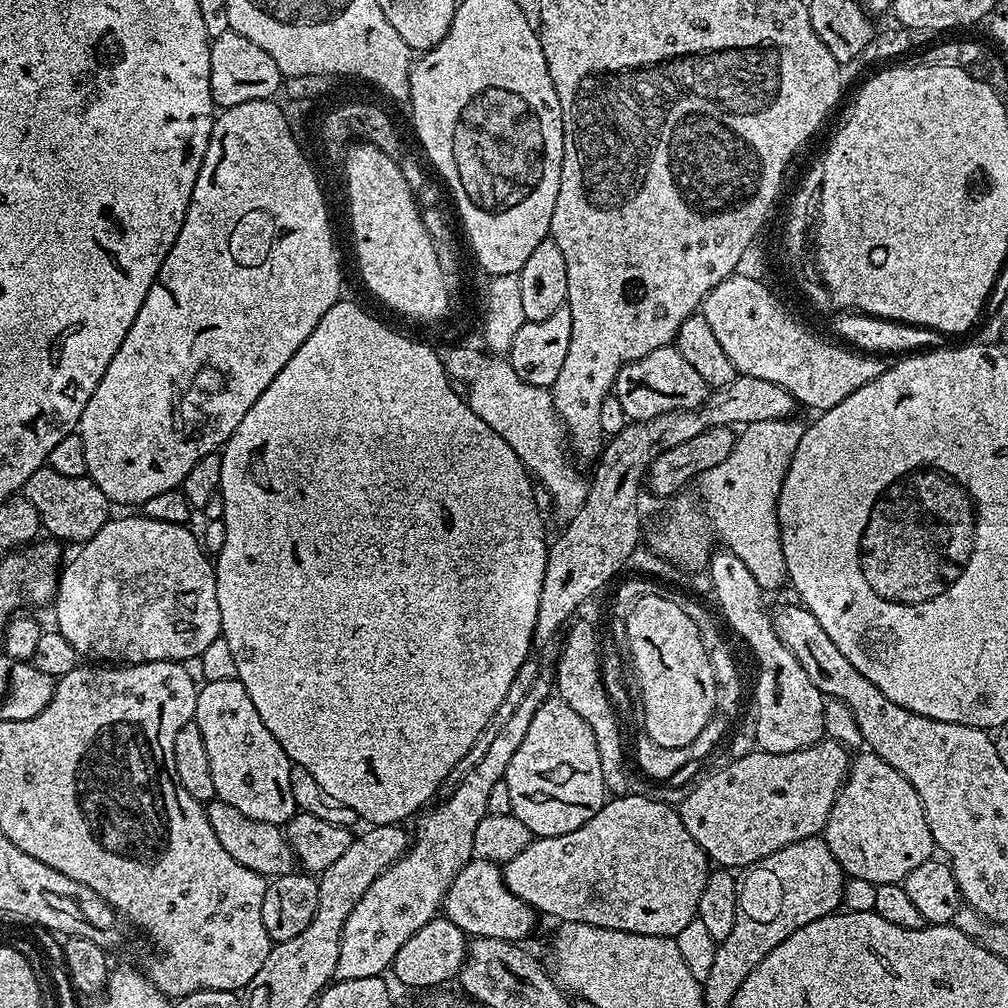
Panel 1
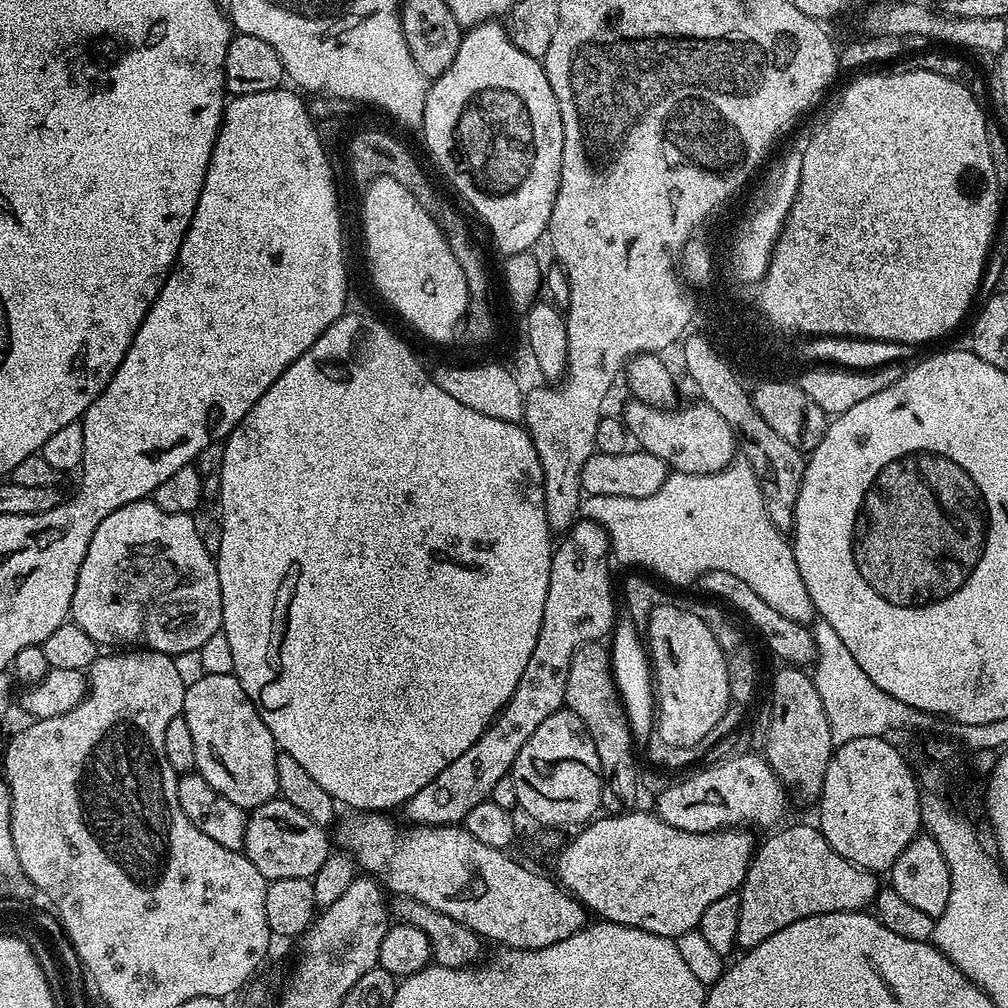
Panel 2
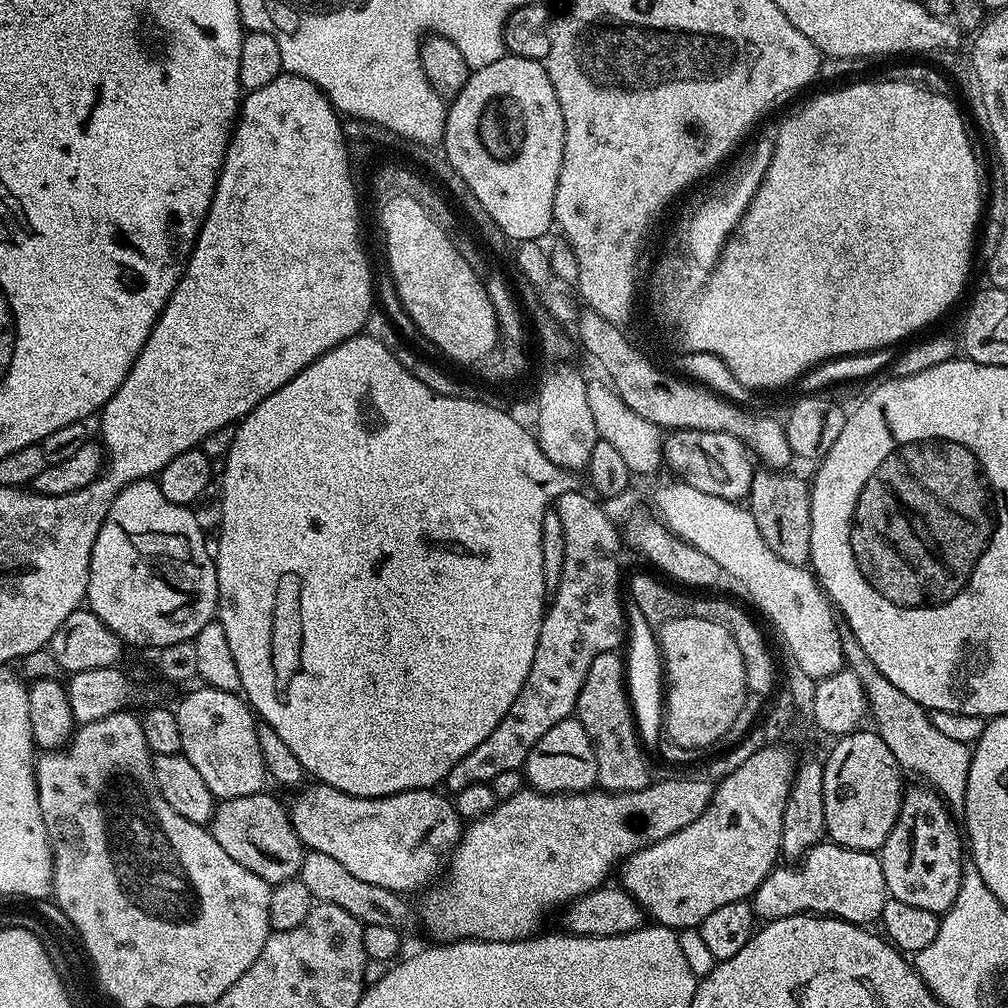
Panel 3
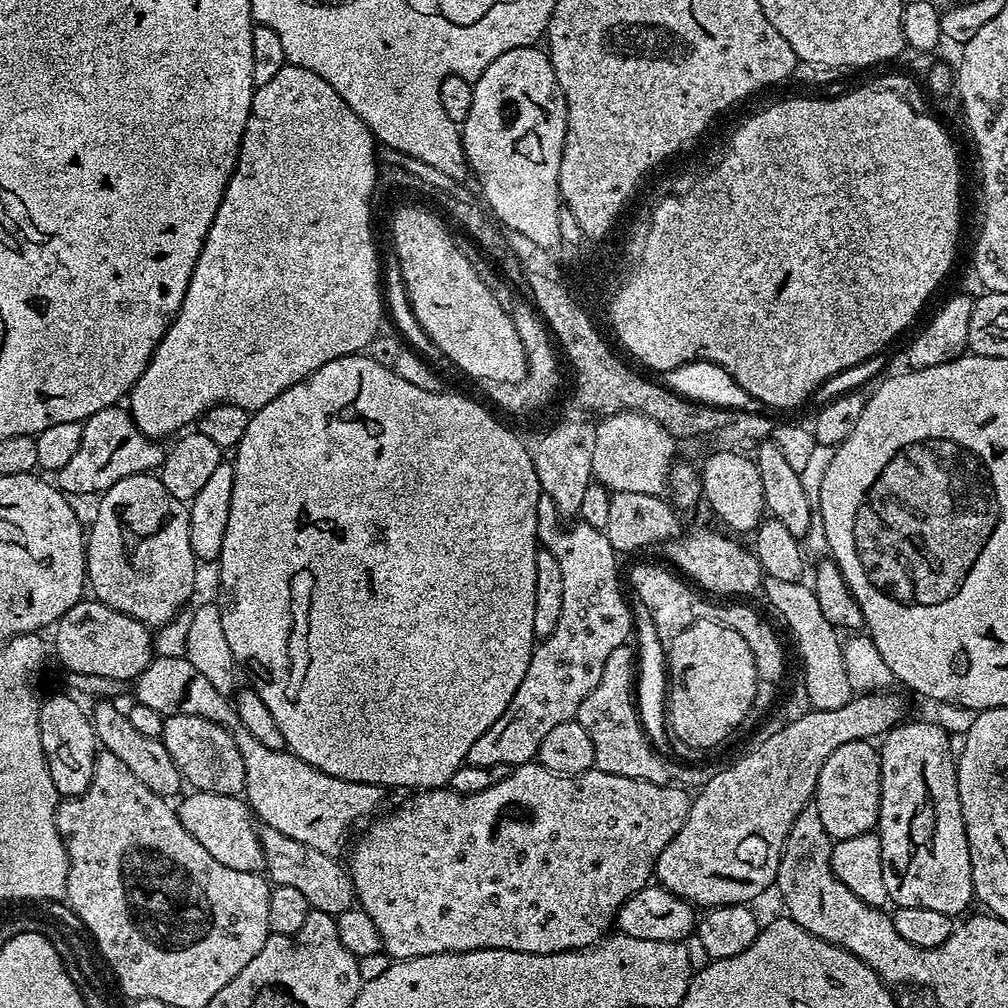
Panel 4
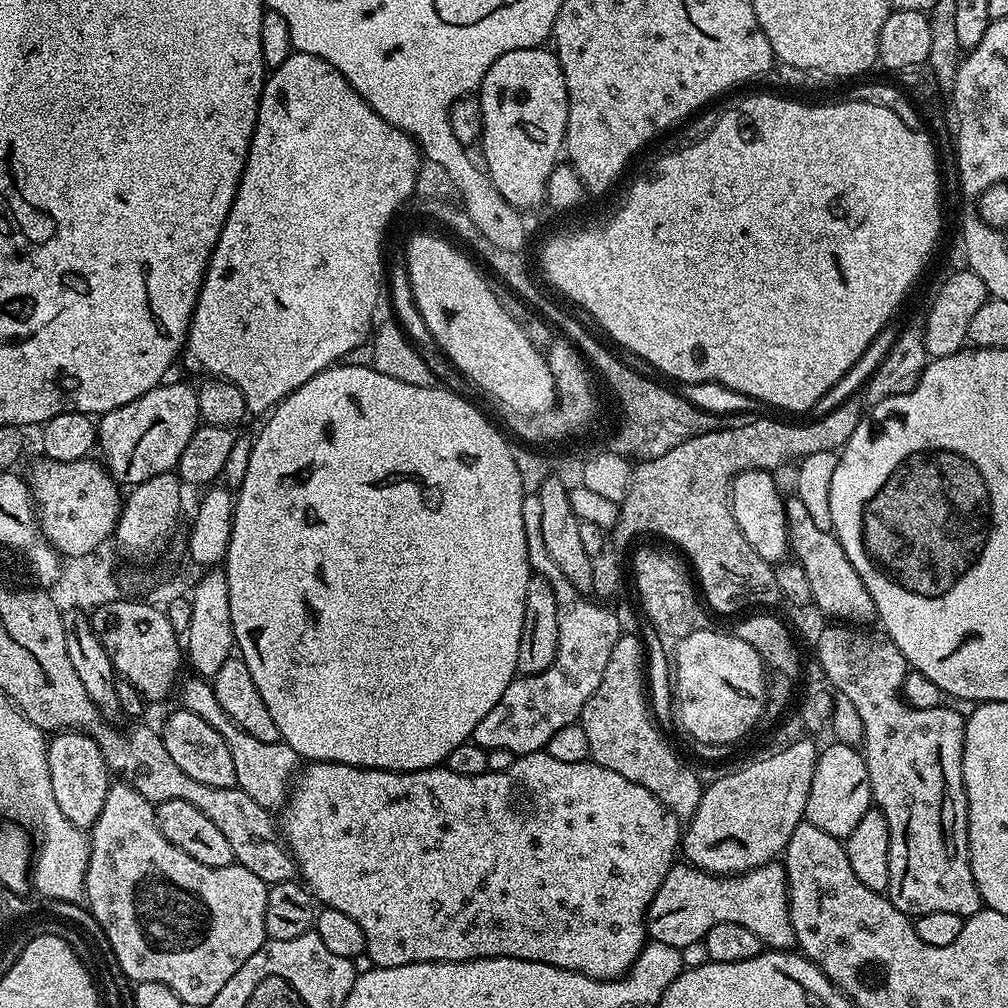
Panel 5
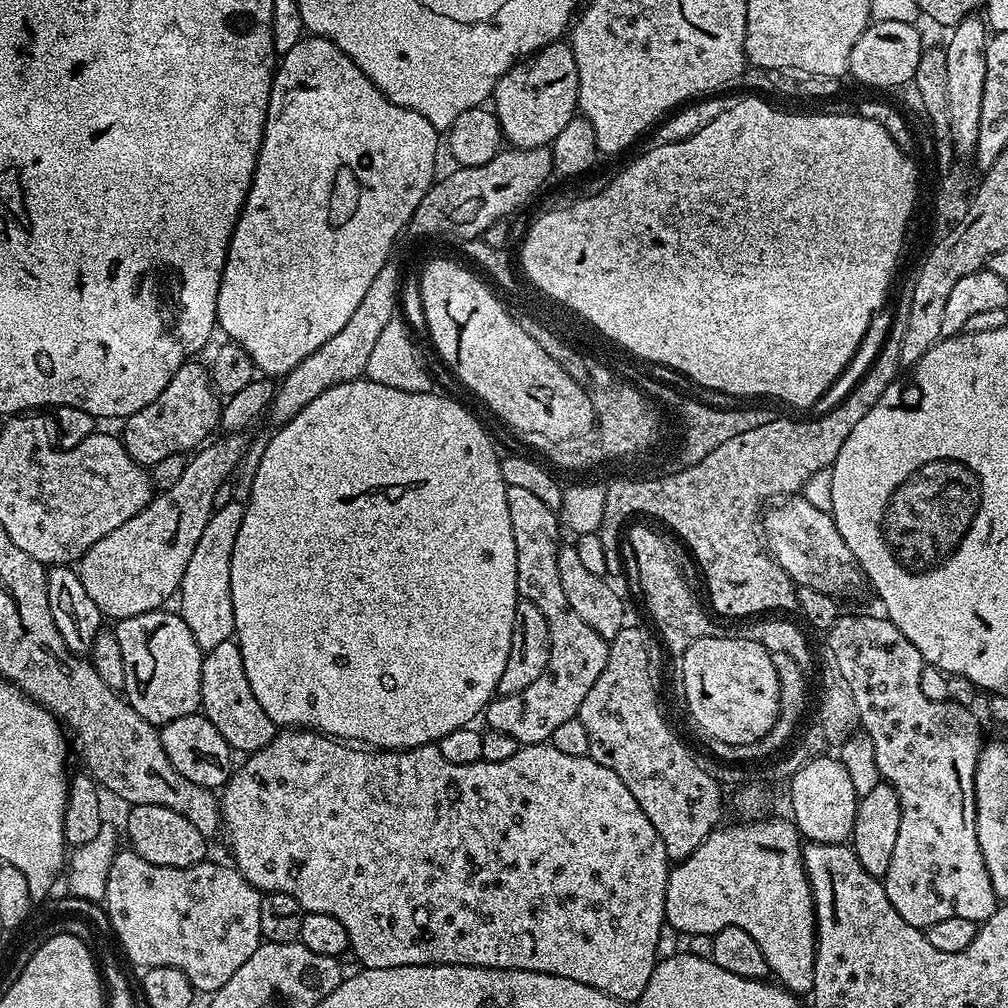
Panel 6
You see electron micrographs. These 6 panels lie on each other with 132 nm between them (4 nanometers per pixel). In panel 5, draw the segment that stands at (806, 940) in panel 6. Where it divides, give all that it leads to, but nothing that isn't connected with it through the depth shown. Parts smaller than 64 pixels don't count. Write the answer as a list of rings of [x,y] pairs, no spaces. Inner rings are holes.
[[[687,862],[673,863],[672,868],[662,878],[662,886],[658,886],[658,894],[648,907],[646,932],[652,940],[662,942],[666,946],[685,948],[690,942],[703,940],[713,926],[718,922],[738,922],[738,926],[746,926],[753,934],[772,950],[788,950],[796,944],[794,926],[790,922],[788,909],[788,875],[784,872],[784,865],[780,862],[763,864],[751,868],[749,872],[741,872],[735,876],[716,876],[712,872],[704,872],[701,868]]]

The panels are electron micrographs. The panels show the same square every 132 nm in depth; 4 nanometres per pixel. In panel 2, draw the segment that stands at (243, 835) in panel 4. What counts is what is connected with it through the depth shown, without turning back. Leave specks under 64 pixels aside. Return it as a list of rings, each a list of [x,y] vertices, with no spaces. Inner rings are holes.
[[[277,798],[251,809],[247,818],[242,851],[250,858],[250,862],[254,862],[254,866],[258,866],[258,870],[268,881],[282,878],[307,880],[315,876],[318,870],[322,870],[322,862],[326,862],[330,854],[328,836],[324,833],[327,831],[321,825],[310,822],[310,818],[302,814],[302,810]]]

